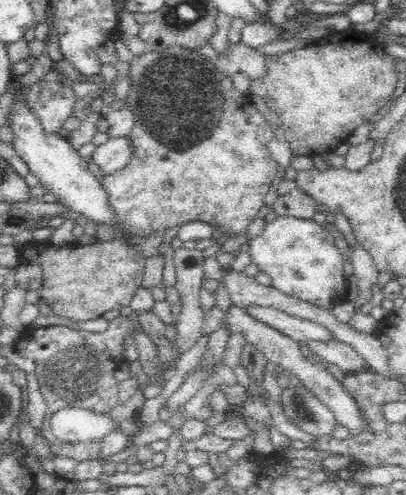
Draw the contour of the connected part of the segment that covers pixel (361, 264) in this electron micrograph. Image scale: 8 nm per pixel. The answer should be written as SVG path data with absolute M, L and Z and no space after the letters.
M356 241L356 247L352 249L352 265L354 265L354 275L356 275L356 283L358 283L358 291L360 291L360 297L354 301L356 307L366 307L366 303L370 299L374 299L374 293L372 293L372 287L378 285L378 275L380 271L376 269L370 253L358 245Z

